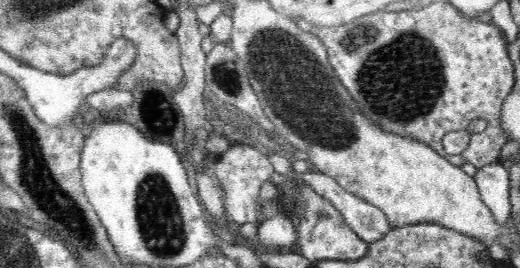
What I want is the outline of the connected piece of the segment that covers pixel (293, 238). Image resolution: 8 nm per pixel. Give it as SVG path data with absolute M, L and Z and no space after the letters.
M278 215L265 219L257 227L256 243L260 247L277 250L279 247L296 246L298 235L296 224L286 215Z

